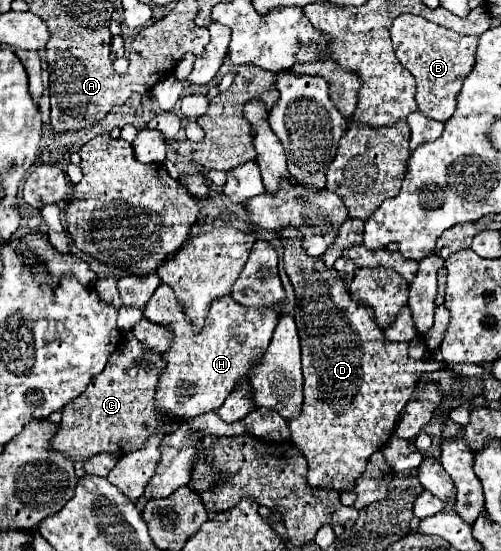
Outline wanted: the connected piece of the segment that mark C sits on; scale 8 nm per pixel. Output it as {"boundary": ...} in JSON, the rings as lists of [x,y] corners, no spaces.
{"boundary":[[[132,332],[124,334],[126,338],[118,344],[118,348],[108,358],[108,364],[92,384],[62,410],[62,422],[50,442],[52,450],[60,454],[68,454],[78,476],[84,476],[84,460],[94,454],[108,452],[116,456],[124,456],[144,446],[148,436],[160,428],[160,416],[156,416],[156,382],[160,372],[164,370],[162,354],[156,354],[140,340],[132,336]]]}

